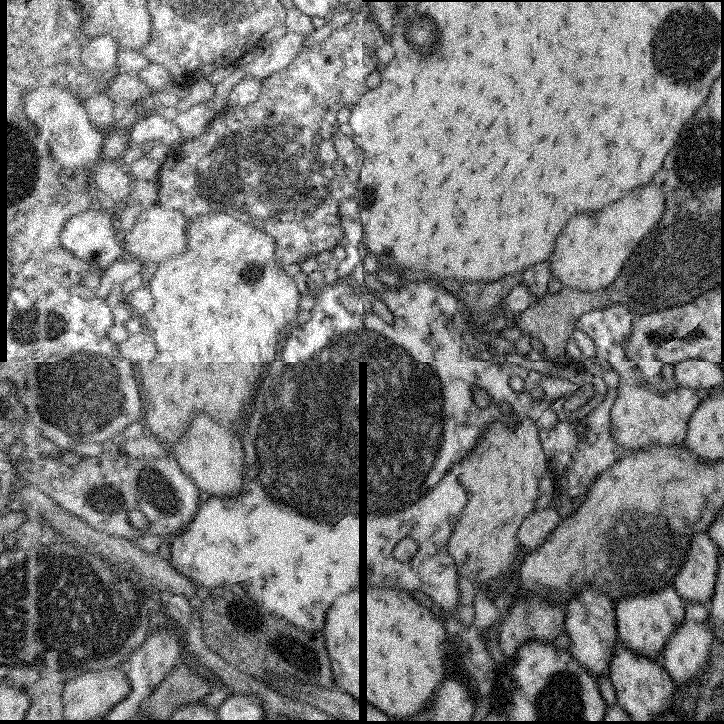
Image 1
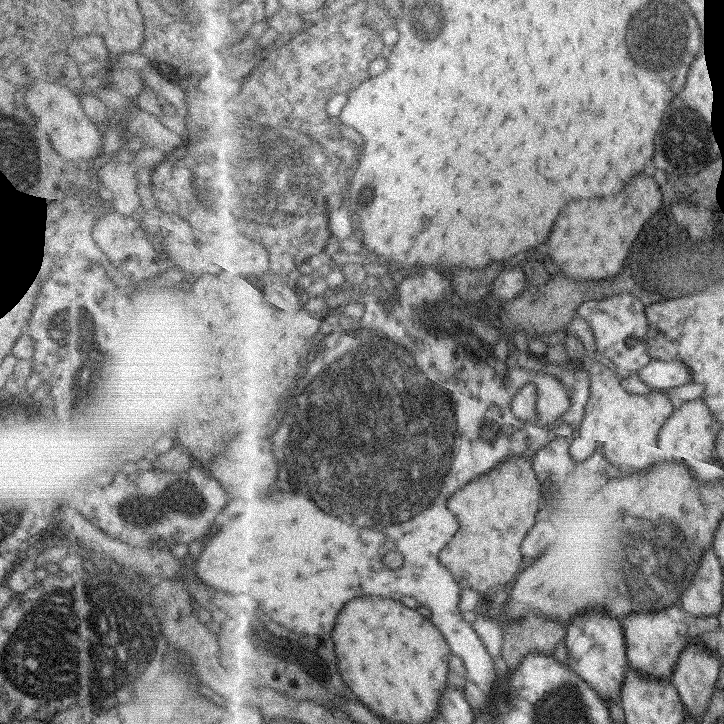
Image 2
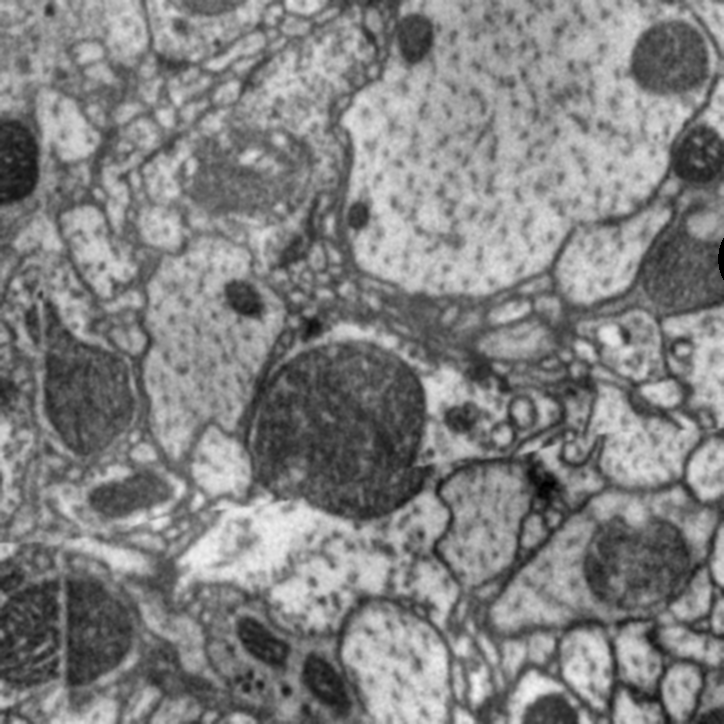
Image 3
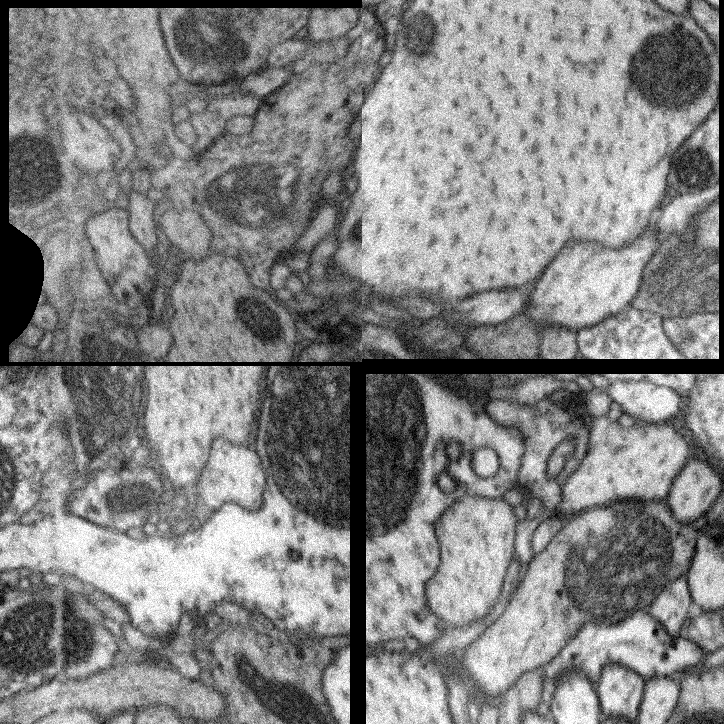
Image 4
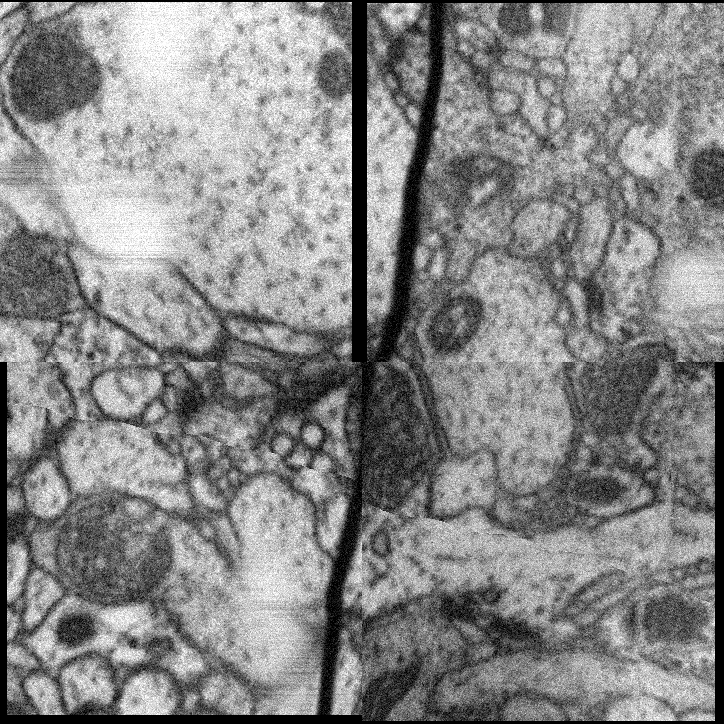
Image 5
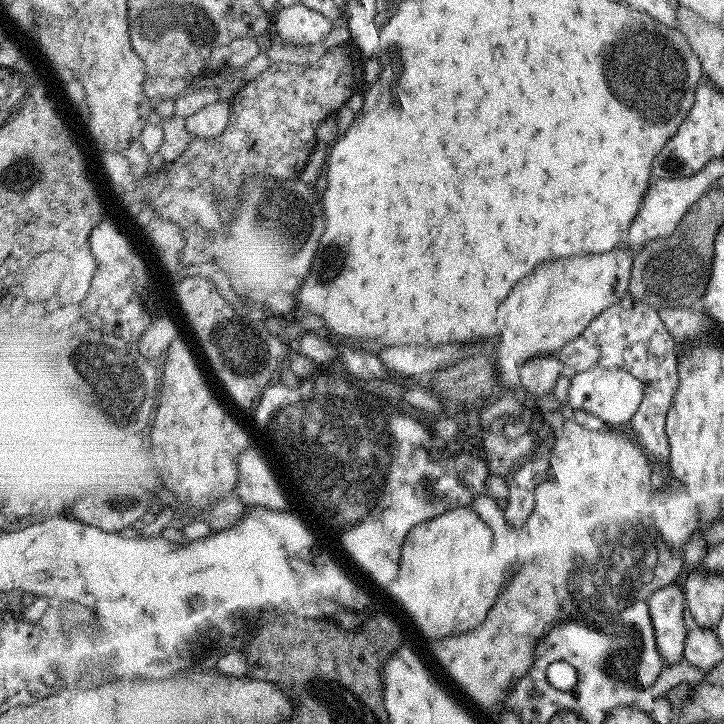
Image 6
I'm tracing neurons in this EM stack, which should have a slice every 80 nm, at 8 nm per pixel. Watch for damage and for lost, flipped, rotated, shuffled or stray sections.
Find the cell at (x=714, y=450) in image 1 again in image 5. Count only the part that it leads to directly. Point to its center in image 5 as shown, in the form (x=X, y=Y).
(x=45, y=495)

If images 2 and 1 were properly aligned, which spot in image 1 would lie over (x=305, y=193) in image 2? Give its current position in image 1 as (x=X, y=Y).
(x=311, y=189)

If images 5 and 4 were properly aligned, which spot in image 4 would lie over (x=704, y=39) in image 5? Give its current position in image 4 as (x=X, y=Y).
(x=31, y=41)

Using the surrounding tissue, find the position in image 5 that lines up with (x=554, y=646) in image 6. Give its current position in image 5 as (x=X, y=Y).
(x=173, y=619)

